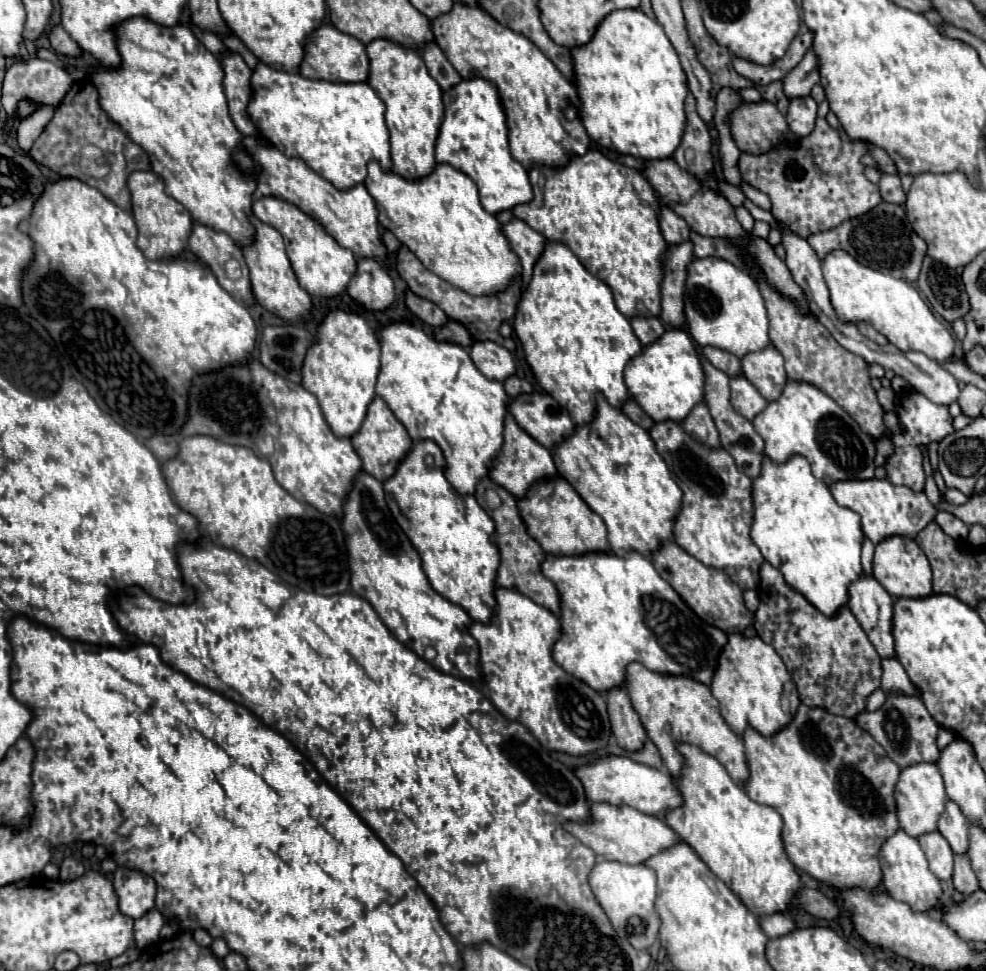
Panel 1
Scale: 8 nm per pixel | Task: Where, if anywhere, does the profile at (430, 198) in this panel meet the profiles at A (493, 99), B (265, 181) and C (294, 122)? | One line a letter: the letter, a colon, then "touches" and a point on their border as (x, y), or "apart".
A: touches (474, 184)
B: touches (374, 202)
C: touches (380, 168)

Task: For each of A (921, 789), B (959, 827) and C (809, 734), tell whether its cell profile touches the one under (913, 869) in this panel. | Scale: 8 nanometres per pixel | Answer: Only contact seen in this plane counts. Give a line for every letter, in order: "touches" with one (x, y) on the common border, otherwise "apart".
A: touches (907, 834)
B: apart
C: touches (879, 856)

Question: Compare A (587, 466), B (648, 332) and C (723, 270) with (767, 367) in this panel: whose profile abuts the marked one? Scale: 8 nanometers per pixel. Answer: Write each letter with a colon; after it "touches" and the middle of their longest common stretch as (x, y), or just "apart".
A: apart
B: apart
C: touches (756, 351)

